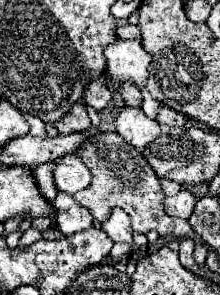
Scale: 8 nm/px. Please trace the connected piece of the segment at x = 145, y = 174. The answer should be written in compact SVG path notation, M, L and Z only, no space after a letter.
M118 132L96 134L96 136L88 138L88 142L84 142L82 146L84 148L80 148L76 154L84 160L84 164L88 164L88 168L92 172L92 184L88 188L76 192L74 200L80 206L88 208L98 222L108 220L110 212L114 208L122 208L130 216L132 230L138 234L146 234L150 230L156 230L160 236L190 238L196 244L204 242L204 240L198 240L198 234L192 230L188 220L170 218L164 212L164 206L162 206L164 192L160 186L160 178L156 176L154 168L150 168L146 158L134 146L126 144L126 140Z

